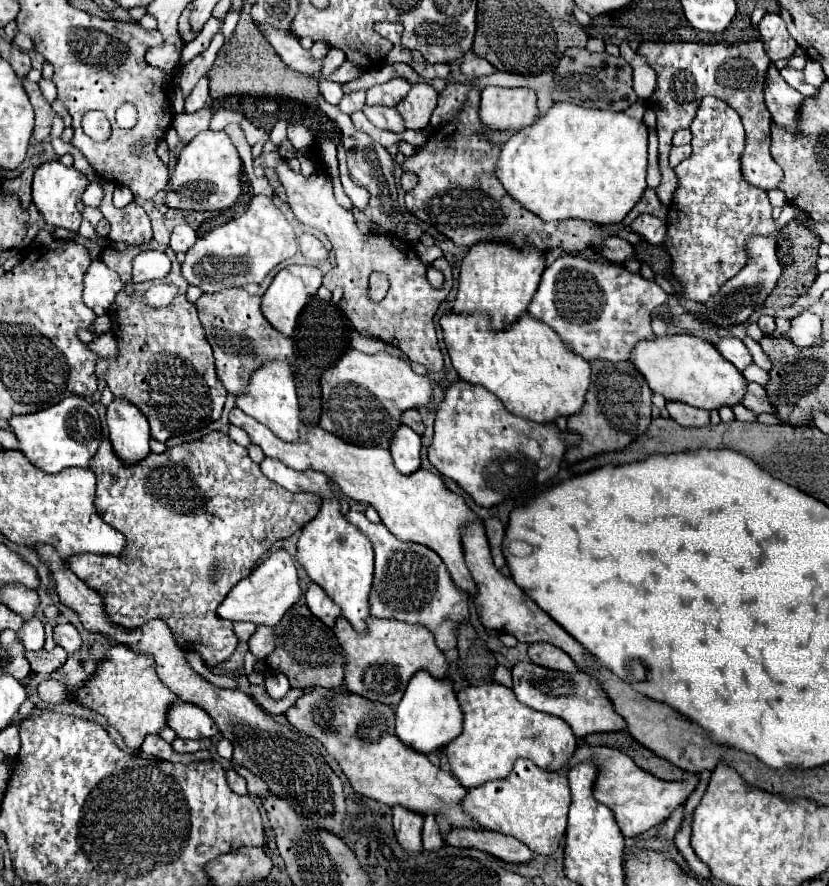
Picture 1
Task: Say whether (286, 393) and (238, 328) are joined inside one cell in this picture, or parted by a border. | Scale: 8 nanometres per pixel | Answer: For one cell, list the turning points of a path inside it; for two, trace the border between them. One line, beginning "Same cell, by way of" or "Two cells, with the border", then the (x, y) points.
Two cells, with the border (235, 395), (245, 392), (245, 387), (248, 385), (251, 373), (262, 366), (264, 362), (268, 360), (283, 360), (291, 365)

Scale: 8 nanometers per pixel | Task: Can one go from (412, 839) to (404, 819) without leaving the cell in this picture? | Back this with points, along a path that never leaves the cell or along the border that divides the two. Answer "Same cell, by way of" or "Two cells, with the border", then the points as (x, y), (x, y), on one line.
Same cell, by way of (404, 829)

